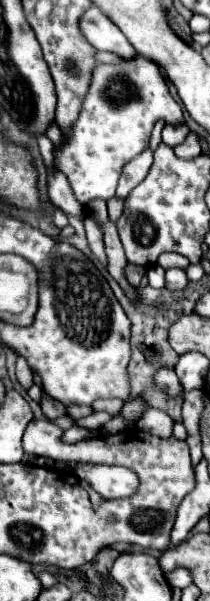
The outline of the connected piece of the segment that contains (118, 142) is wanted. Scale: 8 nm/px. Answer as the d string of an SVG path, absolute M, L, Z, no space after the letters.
M138 55L122 65L96 67L72 139L64 139L60 151L54 151L56 167L64 171L82 205L94 197L106 201L114 197L124 165L148 147L152 127L160 119L164 125L184 125L182 107L168 93L168 85L154 61Z

